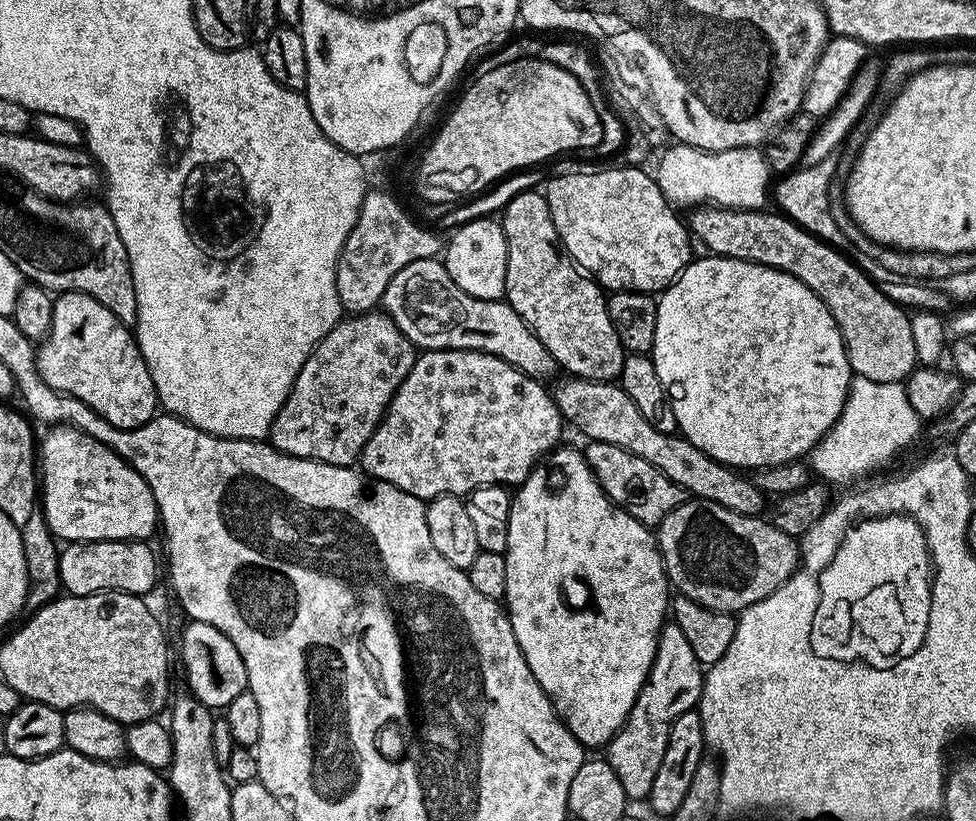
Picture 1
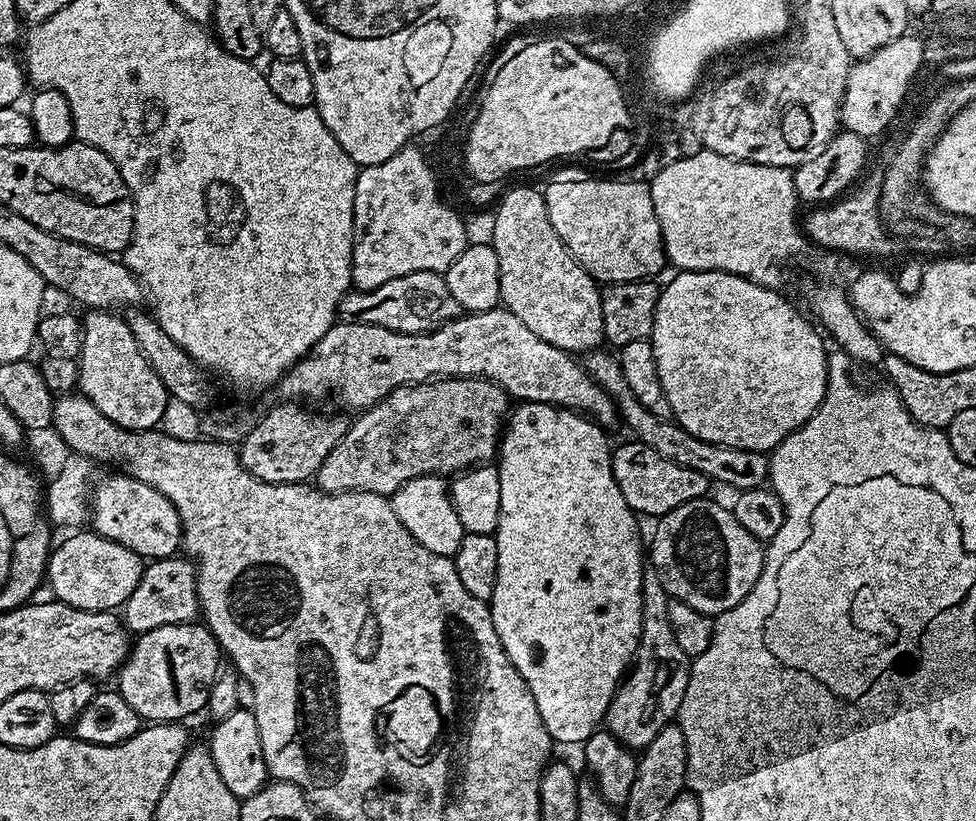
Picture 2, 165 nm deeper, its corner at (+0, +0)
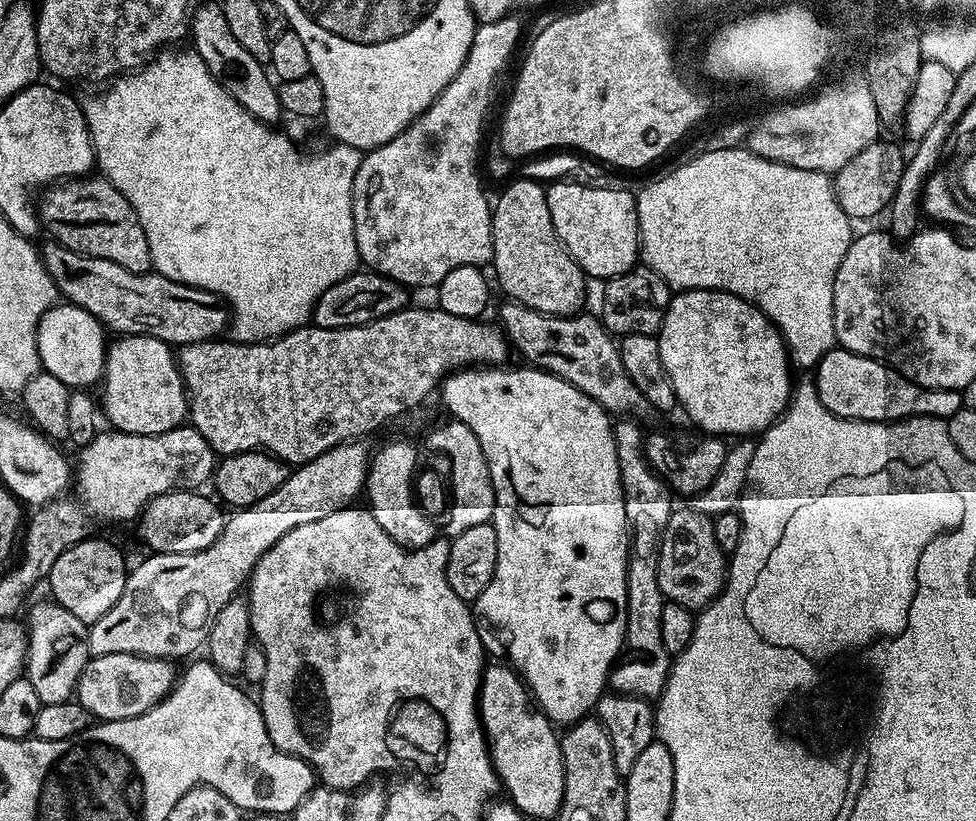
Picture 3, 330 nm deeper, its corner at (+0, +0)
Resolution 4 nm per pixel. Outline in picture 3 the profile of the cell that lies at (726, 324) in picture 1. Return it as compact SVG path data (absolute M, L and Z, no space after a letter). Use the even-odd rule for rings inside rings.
M705 288L677 291L668 303L658 339L662 366L674 386L676 403L700 427L697 429L701 433L721 438L752 438L764 433L779 416L784 415L794 387L788 347L764 311L755 308L749 300Z

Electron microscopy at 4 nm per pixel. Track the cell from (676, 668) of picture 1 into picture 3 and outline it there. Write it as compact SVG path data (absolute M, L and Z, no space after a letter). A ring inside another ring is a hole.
M620 418L612 425L614 442L618 450L618 470L622 482L622 494L626 506L628 523L628 569L626 570L626 630L624 648L626 651L617 659L608 673L607 687L623 696L641 696L644 700L655 701L664 692L668 674L672 671L672 660L666 646L662 646L662 606L666 603L662 590L658 586L658 558L662 546L662 534L666 534L666 522L670 522L674 511L674 493L668 483L648 464L644 453L645 429L640 429L635 419Z

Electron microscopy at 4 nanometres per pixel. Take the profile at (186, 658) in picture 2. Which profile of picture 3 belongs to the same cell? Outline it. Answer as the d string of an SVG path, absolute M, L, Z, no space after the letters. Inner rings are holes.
M138 654L92 656L78 678L75 701L97 721L134 718L156 704L161 704L178 679L177 665L170 660Z

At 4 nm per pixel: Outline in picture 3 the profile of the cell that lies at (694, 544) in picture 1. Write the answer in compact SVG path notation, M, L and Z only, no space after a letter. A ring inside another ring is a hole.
M691 506L677 507L672 513L670 522L666 522L666 534L662 534L662 546L658 558L658 586L662 590L665 601L681 604L693 610L703 610L717 599L724 588L726 579L726 553L714 542L714 526L712 520L695 512Z

